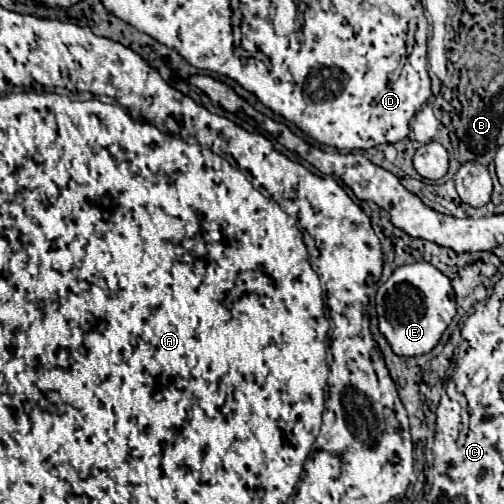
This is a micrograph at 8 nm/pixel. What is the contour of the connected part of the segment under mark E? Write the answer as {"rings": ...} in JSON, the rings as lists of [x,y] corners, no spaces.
{"rings":[[[416,262],[398,266],[376,294],[378,328],[398,356],[430,352],[456,316],[456,300],[450,280],[432,264]]]}

